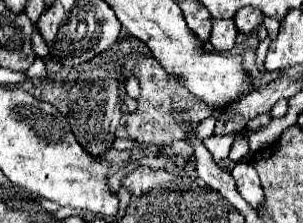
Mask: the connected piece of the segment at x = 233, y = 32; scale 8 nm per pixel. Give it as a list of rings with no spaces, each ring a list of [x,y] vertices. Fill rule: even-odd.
[[[214,19],[212,21],[210,43],[216,51],[220,51],[220,53],[230,51],[236,45],[236,35],[238,35],[238,29],[232,19]]]

